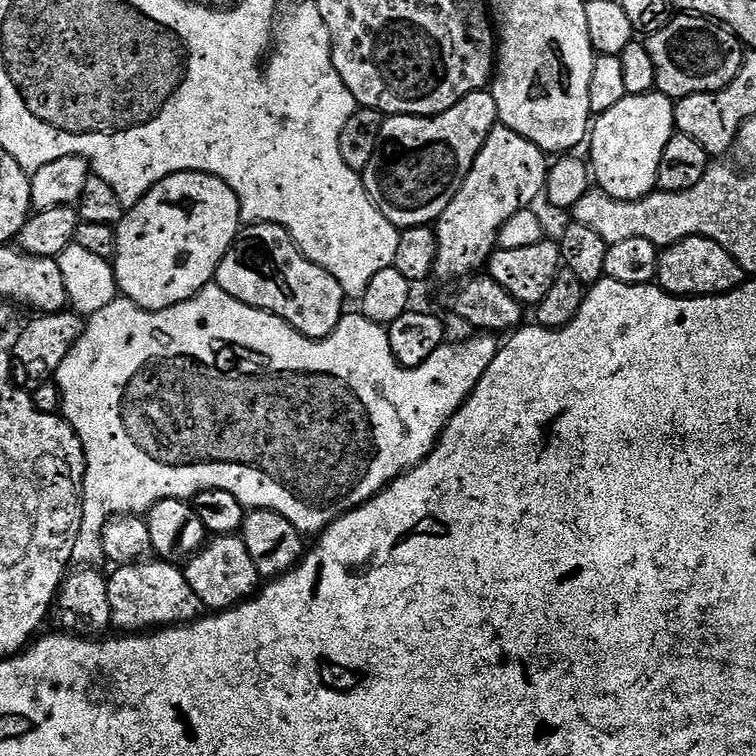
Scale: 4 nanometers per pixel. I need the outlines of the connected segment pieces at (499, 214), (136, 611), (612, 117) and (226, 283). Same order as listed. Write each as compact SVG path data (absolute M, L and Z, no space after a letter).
M497 123L490 130L478 158L474 158L474 166L470 166L470 174L462 182L458 194L446 206L446 210L435 221L434 227L438 238L438 258L436 259L435 275L444 280L459 281L473 274L479 273L488 263L489 256L497 247L496 235L518 214L523 208L532 208L535 200L541 199L548 183L549 157L534 142L522 138L514 130L510 130L504 124Z
M148 558L135 564L121 564L115 571L108 576L113 629L124 634L143 634L200 619L202 605L190 582L186 582L183 567L167 560Z
M655 90L637 96L627 96L606 110L606 114L595 117L590 128L590 145L592 144L592 160L590 172L594 184L599 191L610 194L615 200L640 200L651 192L657 191L658 165L662 163L662 153L666 150L666 142L676 132L676 105L669 96Z
M249 224L241 227L226 258L222 258L218 266L214 283L226 290L230 298L282 318L295 332L301 332L311 340L326 339L346 315L346 297L342 286L338 286L336 279L326 270L322 270L322 266L307 260L290 238L288 231L277 224Z

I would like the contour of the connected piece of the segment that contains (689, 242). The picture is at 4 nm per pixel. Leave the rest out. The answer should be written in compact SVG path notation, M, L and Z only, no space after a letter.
M695 236L679 240L663 249L658 262L655 283L663 288L669 296L721 296L727 292L733 292L740 287L746 279L746 273L742 266L718 242L710 238Z

